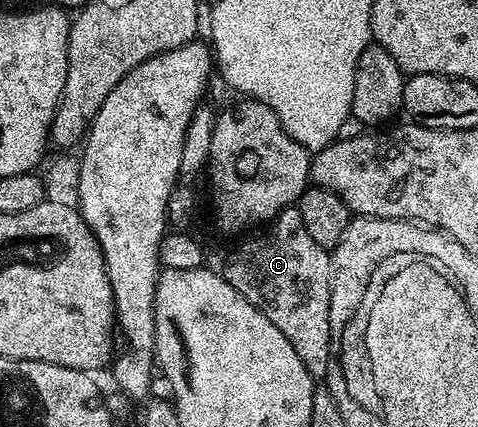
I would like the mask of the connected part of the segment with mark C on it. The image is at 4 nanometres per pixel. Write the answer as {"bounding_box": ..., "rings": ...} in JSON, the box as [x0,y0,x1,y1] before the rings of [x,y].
{"bounding_box":[222,207,334,381],"rings":[[[299,207],[283,208],[264,231],[268,230],[234,249],[228,265],[222,268],[222,275],[246,302],[262,310],[290,338],[313,381],[323,381],[334,356],[330,330],[332,257],[329,249],[318,246],[306,226],[302,226]]]}

